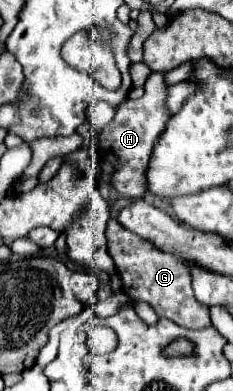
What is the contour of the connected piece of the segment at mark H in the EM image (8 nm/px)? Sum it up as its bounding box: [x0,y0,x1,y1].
[99,72,171,198]

